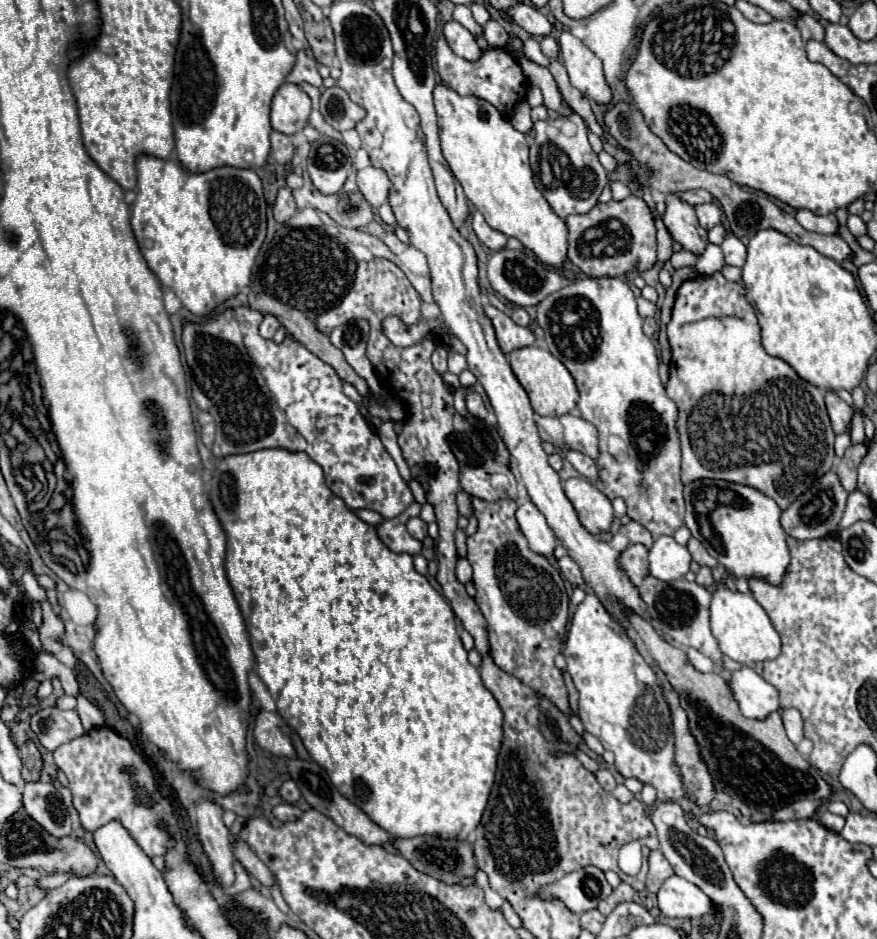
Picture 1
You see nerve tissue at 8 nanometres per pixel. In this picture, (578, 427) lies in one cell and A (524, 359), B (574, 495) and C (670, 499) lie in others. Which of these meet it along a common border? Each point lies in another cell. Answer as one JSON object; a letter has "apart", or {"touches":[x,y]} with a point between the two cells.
{"A":{"touches":[567,412]},"B":"apart","C":{"touches":[596,430]}}

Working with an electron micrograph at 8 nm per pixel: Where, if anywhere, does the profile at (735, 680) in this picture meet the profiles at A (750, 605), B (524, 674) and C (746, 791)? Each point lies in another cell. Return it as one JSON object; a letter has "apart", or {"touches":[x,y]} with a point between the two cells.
{"A":{"touches":[747,663]},"B":"apart","C":{"touches":[740,709]}}

